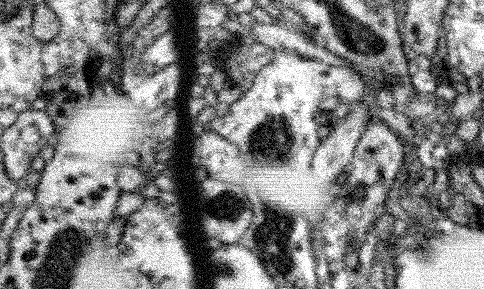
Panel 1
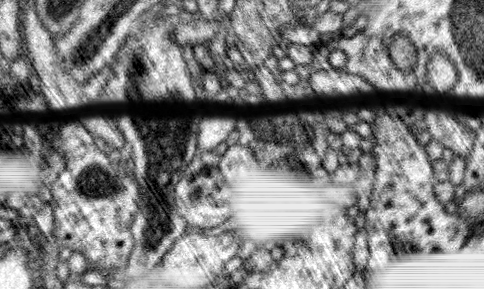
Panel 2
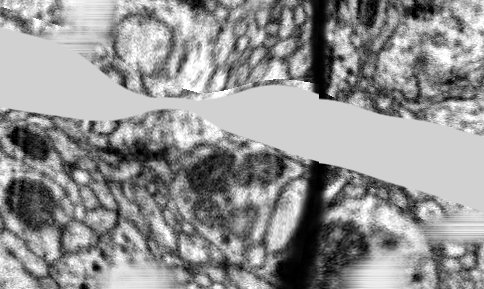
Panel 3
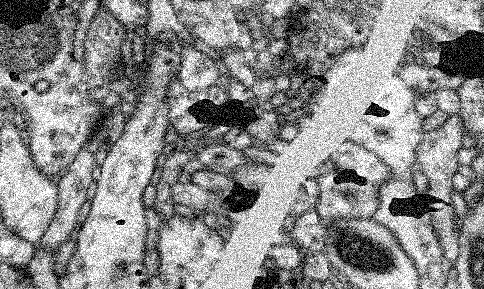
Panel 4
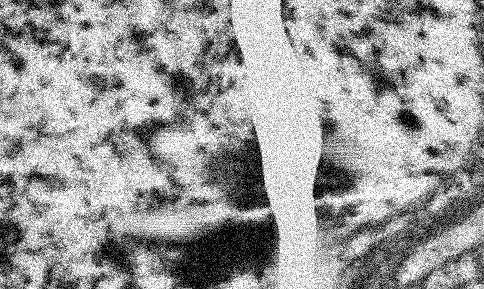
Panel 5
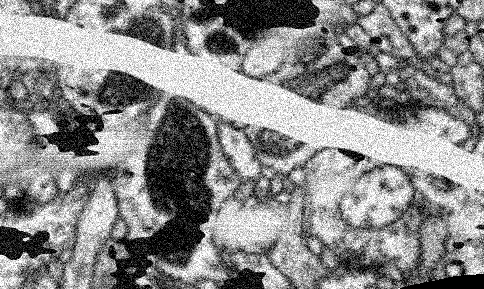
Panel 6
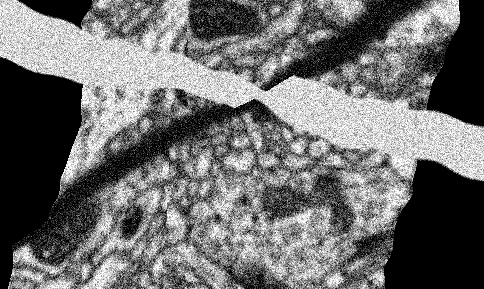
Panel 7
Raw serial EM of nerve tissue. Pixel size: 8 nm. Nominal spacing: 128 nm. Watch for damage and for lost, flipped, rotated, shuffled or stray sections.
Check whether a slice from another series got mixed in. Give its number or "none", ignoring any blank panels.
5

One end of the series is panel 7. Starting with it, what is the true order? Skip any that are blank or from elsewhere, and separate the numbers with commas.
7, 4, 1, 2, 6, 3

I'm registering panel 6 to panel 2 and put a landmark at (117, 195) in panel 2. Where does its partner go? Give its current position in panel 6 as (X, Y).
(128, 80)

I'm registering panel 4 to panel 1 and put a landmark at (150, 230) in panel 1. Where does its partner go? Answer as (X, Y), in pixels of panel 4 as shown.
(188, 246)

